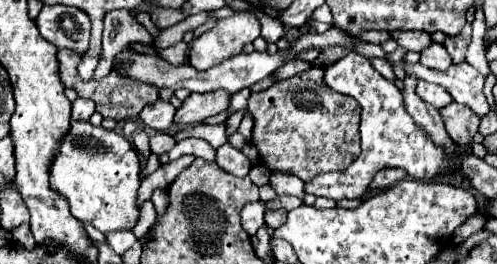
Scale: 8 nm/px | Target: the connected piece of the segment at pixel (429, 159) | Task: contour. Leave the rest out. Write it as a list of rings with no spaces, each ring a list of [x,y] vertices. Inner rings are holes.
[[[349,52],[345,58],[325,68],[325,84],[341,94],[353,96],[361,106],[361,156],[343,172],[327,172],[315,176],[305,184],[305,192],[315,196],[325,196],[333,200],[341,198],[361,198],[369,188],[373,176],[381,168],[397,166],[407,170],[411,178],[437,178],[443,170],[447,170],[447,156],[439,146],[435,146],[419,126],[415,126],[413,118],[407,114],[403,106],[403,94],[399,88],[383,78],[367,58],[359,58],[359,54]]]

